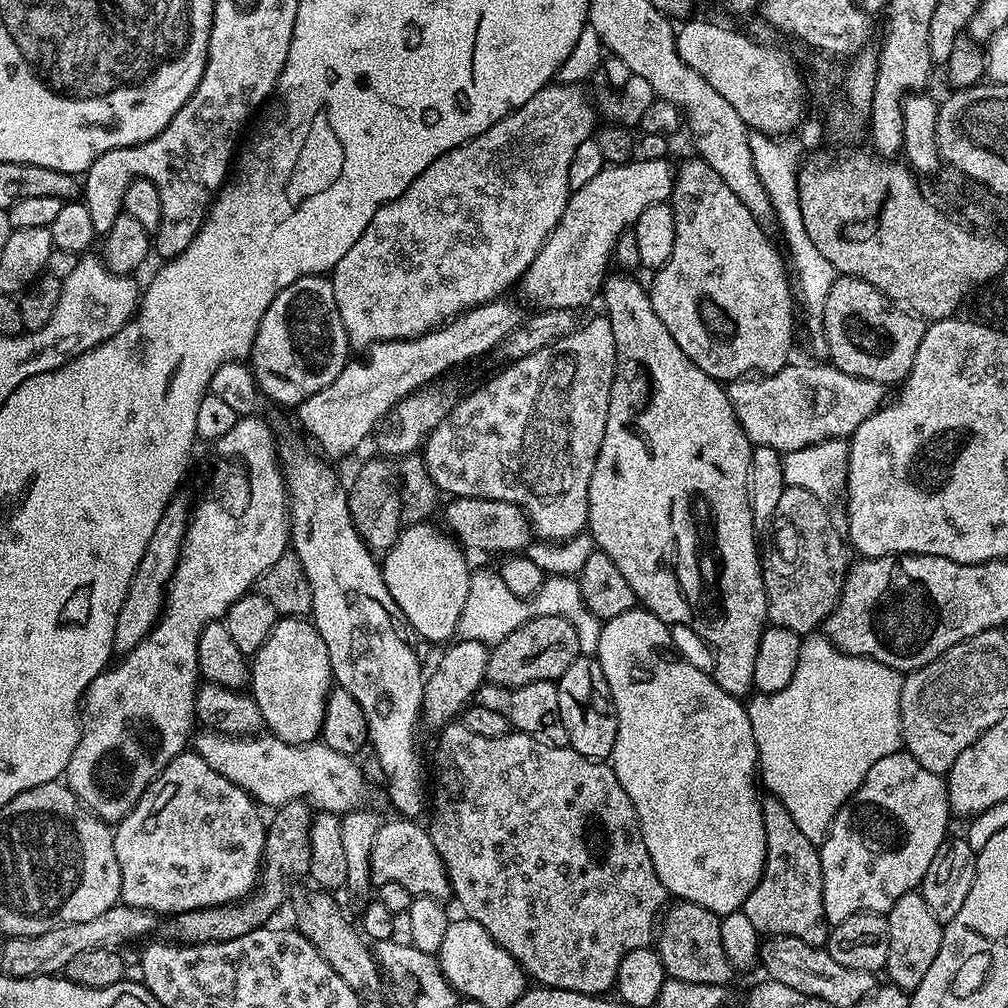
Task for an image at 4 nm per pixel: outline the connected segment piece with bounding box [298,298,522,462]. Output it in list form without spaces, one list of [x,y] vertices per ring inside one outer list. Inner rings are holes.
[[[508,299],[480,304],[412,340],[381,340],[379,344],[373,344],[367,349],[365,360],[353,359],[345,364],[342,374],[338,374],[330,386],[318,390],[318,394],[310,394],[310,398],[299,405],[301,426],[317,440],[315,443],[319,451],[329,461],[337,462],[343,456],[350,455],[412,392],[439,381],[443,372],[467,360],[484,356],[490,350],[495,351],[522,319],[519,306]]]

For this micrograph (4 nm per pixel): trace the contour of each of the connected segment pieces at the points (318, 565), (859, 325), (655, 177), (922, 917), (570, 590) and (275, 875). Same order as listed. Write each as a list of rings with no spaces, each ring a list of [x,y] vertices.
[[[281,439],[278,444],[284,485],[290,497],[290,548],[310,578],[310,619],[318,634],[322,634],[322,642],[326,642],[332,679],[362,706],[368,723],[368,744],[376,751],[376,760],[388,779],[388,796],[400,811],[397,813],[416,818],[426,808],[424,772],[416,753],[416,727],[419,729],[422,724],[426,672],[420,669],[415,650],[396,629],[396,619],[399,621],[402,616],[400,608],[387,589],[377,557],[352,524],[345,485],[340,485],[332,469],[335,467],[312,448],[300,440]]]
[[[837,275],[834,286],[830,286],[822,335],[827,359],[846,374],[885,386],[899,385],[914,366],[914,354],[918,354],[925,327],[919,316],[893,304],[862,278]]]
[[[633,158],[627,164],[606,166],[586,186],[575,189],[569,195],[568,205],[554,230],[544,239],[542,250],[530,262],[522,277],[524,296],[530,303],[536,304],[537,309],[571,308],[581,310],[592,299],[601,295],[606,277],[609,275],[610,265],[614,257],[612,251],[618,242],[618,234],[622,234],[629,226],[635,225],[637,218],[655,204],[671,201],[672,187],[676,185],[676,168],[667,164],[667,159],[646,160]]]
[[[919,891],[907,892],[894,902],[894,906],[886,914],[888,918],[888,929],[890,930],[890,954],[886,965],[887,979],[897,984],[904,992],[912,993],[926,978],[926,970],[938,958],[938,950],[942,946],[944,929],[930,914],[926,902],[921,898]]]
[[[473,571],[465,608],[459,622],[458,636],[461,640],[477,640],[491,646],[506,638],[506,634],[518,630],[518,626],[522,626],[533,616],[566,618],[570,626],[574,626],[574,634],[578,634],[580,655],[595,657],[602,622],[586,606],[580,590],[580,581],[571,575],[549,575],[535,596],[528,599],[514,594],[514,590],[510,590],[510,586],[502,582],[497,571]]]
[[[303,800],[286,802],[271,813],[264,834],[264,859],[260,878],[256,887],[235,904],[223,904],[210,908],[199,908],[189,912],[177,912],[164,928],[169,941],[178,944],[213,944],[230,942],[265,927],[268,920],[284,904],[288,896],[288,883],[295,876],[308,876],[310,870],[310,830],[312,829],[313,809]]]

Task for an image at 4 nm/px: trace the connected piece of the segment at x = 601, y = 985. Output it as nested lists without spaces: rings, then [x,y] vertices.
[[[449,722],[439,729],[438,736],[436,793],[433,796],[431,793],[430,796],[430,808],[436,813],[432,816],[428,833],[434,842],[434,850],[438,850],[446,866],[448,881],[452,884],[452,896],[464,911],[461,913],[467,919],[478,922],[478,926],[484,927],[486,934],[490,934],[490,938],[494,938],[494,942],[498,942],[502,950],[511,954],[537,985],[581,992],[587,996],[611,993],[618,966],[622,966],[622,958],[626,958],[630,950],[646,948],[653,943],[658,917],[665,911],[670,900],[666,886],[662,886],[662,878],[658,878],[654,870],[654,862],[650,862],[634,806],[626,790],[622,790],[622,782],[618,782],[618,778],[612,773],[611,763],[591,760],[588,756],[578,754],[571,746],[556,748],[545,740],[538,740],[515,730],[509,731],[507,736],[482,738],[482,734],[474,734],[474,730],[467,728],[463,722]]]

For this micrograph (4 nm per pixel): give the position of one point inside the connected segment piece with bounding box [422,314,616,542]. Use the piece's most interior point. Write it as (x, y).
(530, 437)

